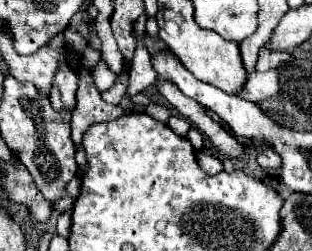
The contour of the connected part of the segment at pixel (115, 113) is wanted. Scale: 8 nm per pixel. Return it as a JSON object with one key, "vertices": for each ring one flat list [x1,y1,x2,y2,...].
{"vertices":[[87,77,87,81,79,83,77,89,77,107,71,117,71,131,73,131,73,141,75,145,81,145,83,133,87,131,89,125,101,123,101,121,111,121,123,115,125,111,119,105,109,105,101,99,93,85,93,77]]}

